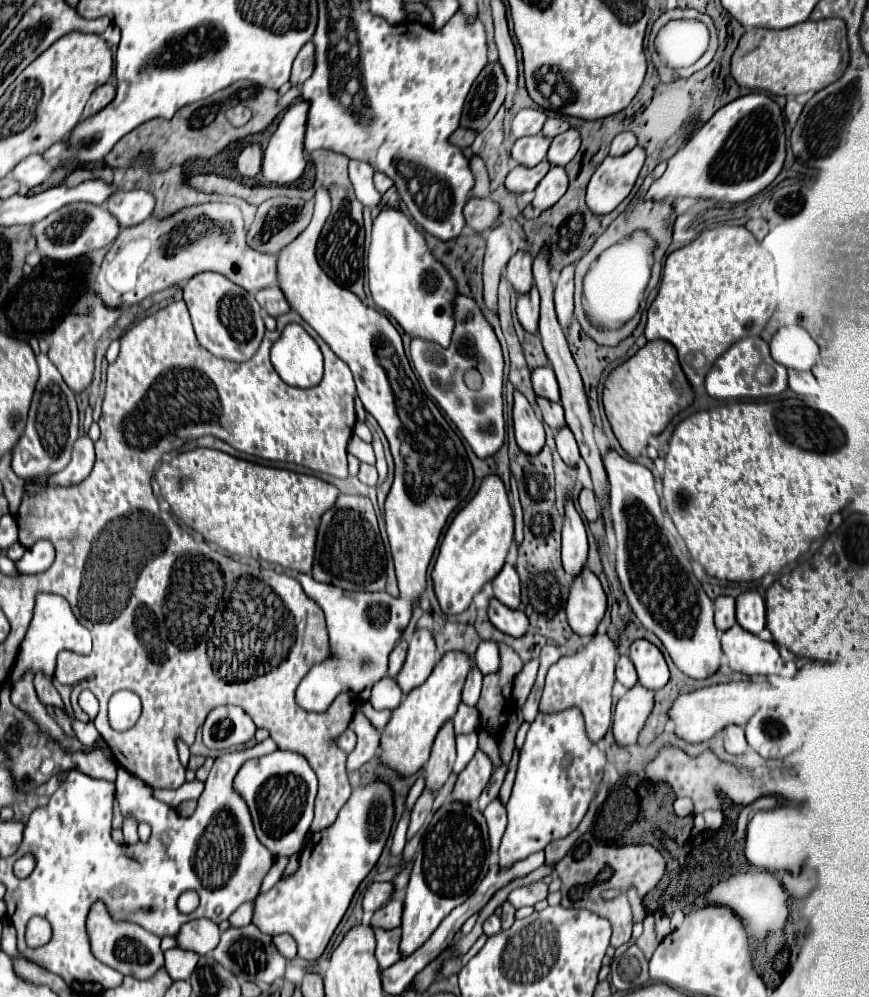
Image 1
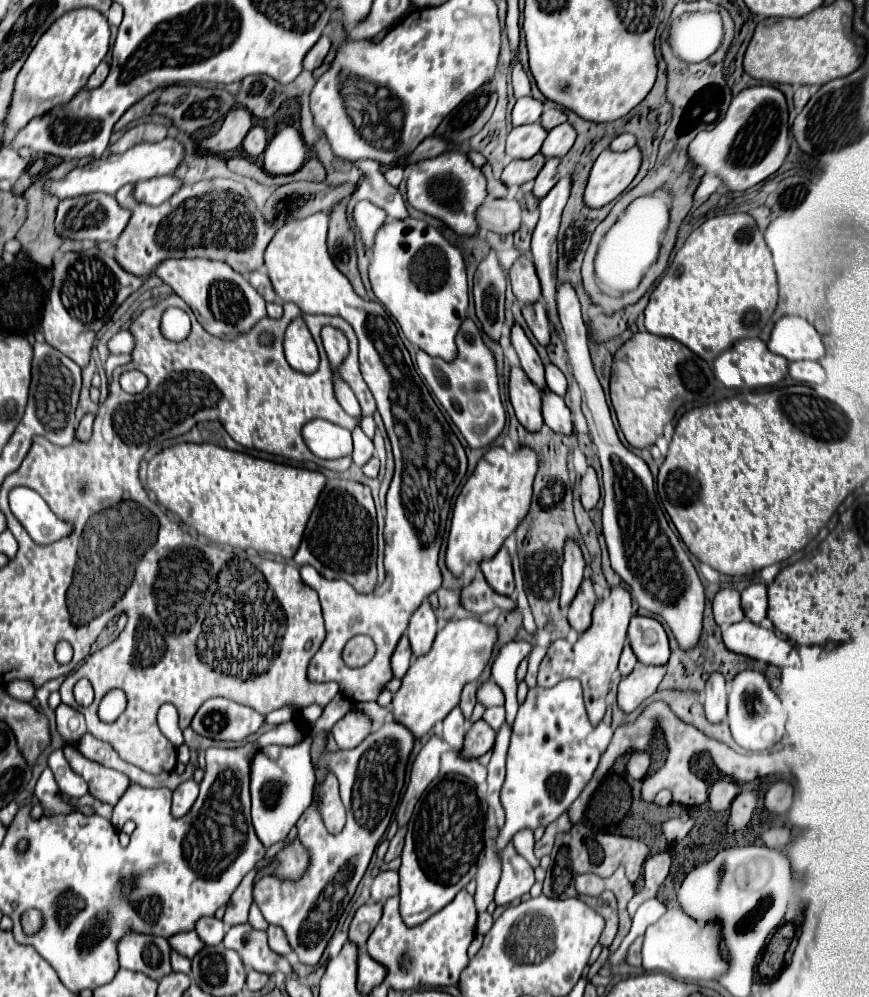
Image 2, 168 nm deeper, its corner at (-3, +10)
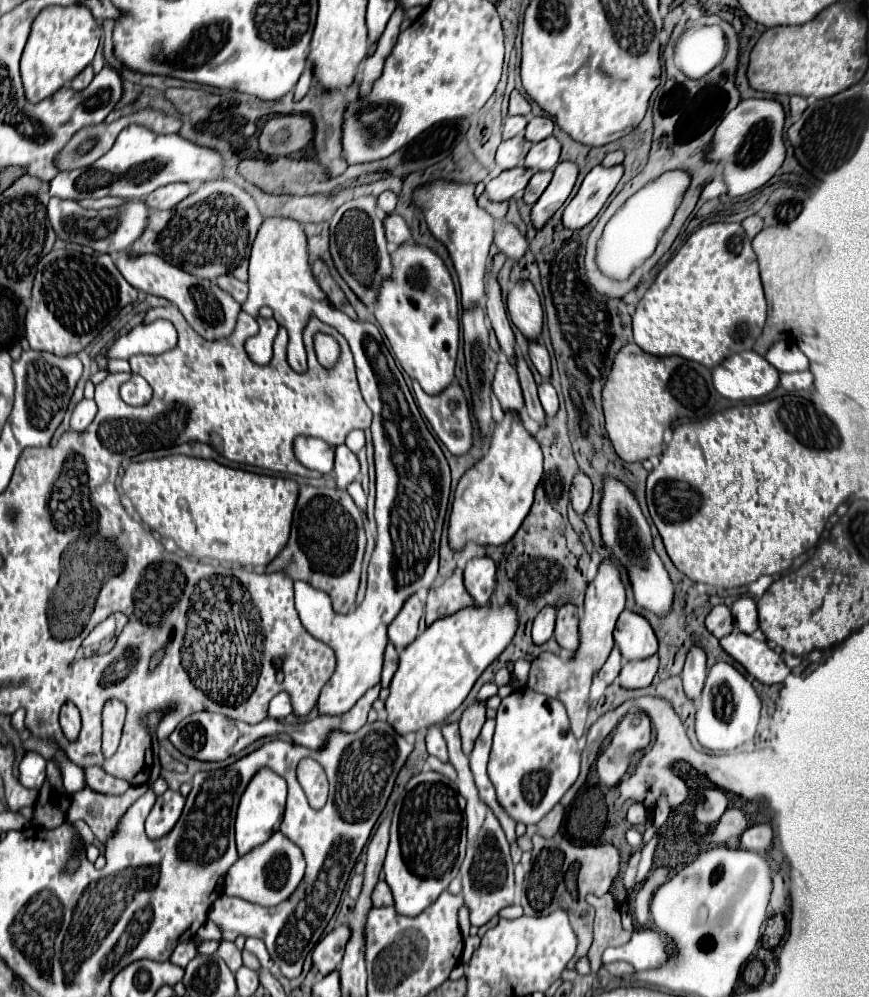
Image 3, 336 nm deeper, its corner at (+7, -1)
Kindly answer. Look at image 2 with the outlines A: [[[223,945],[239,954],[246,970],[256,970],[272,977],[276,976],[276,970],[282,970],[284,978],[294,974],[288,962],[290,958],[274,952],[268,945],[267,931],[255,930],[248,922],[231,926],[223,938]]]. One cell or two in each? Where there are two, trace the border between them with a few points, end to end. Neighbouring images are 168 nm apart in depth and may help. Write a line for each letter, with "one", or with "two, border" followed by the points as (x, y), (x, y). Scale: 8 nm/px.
A: one

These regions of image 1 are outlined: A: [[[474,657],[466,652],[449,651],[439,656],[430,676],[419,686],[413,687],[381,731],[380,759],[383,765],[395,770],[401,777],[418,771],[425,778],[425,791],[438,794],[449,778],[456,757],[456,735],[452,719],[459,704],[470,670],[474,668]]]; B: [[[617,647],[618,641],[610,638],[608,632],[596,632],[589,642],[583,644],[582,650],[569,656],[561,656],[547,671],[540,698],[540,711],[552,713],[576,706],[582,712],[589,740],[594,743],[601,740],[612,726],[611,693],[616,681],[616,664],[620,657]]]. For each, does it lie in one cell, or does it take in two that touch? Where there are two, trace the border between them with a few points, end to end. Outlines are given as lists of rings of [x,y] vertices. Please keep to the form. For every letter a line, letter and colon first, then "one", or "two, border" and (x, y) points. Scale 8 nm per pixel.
A: two, border (451, 721), (447, 721), (438, 730), (421, 771)
B: one

